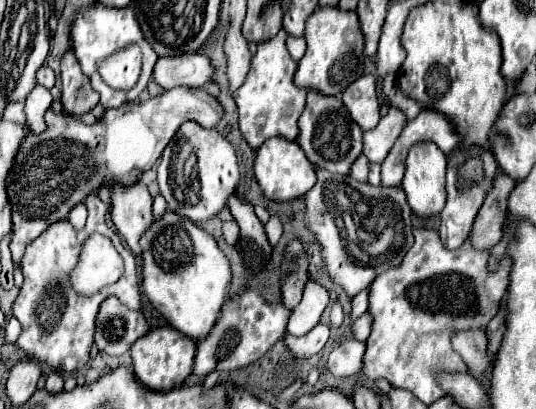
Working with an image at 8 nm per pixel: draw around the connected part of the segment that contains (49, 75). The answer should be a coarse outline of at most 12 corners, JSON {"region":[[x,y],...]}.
{"region":[[47,65],[37,71],[37,81],[45,87],[55,85],[55,71]]}

